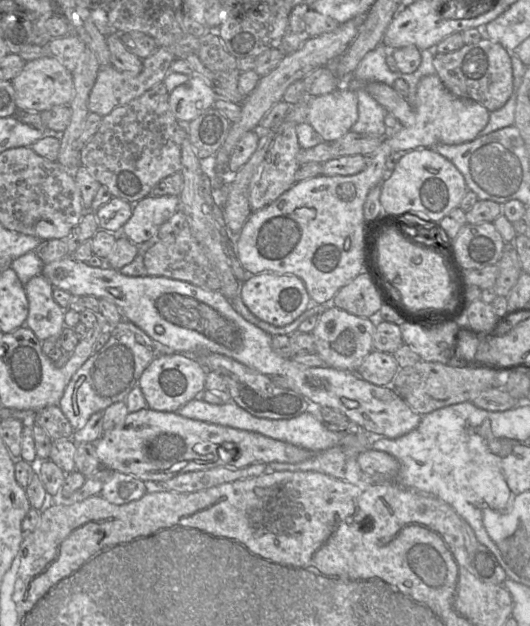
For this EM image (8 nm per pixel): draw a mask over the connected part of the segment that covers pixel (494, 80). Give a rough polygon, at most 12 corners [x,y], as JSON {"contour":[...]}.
{"contour":[[484,36],[436,53],[445,88],[489,112],[513,91],[507,49]]}

